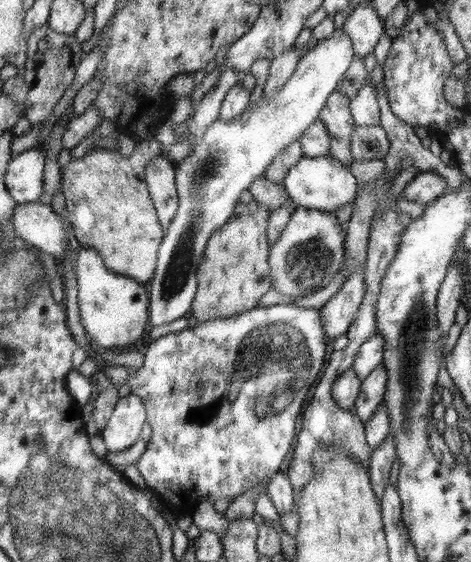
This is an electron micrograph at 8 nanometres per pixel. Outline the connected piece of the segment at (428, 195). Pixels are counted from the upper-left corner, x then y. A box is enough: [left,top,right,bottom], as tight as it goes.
[400,172,447,204]

